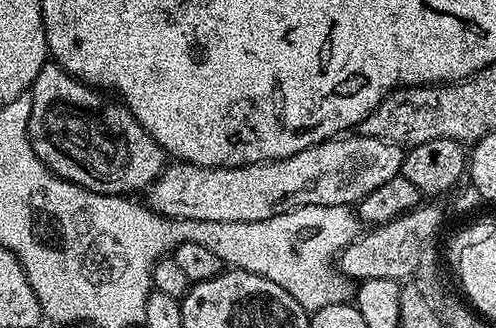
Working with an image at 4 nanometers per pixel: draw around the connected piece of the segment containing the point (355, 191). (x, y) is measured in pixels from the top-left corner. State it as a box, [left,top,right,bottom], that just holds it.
[148,132,404,222]

